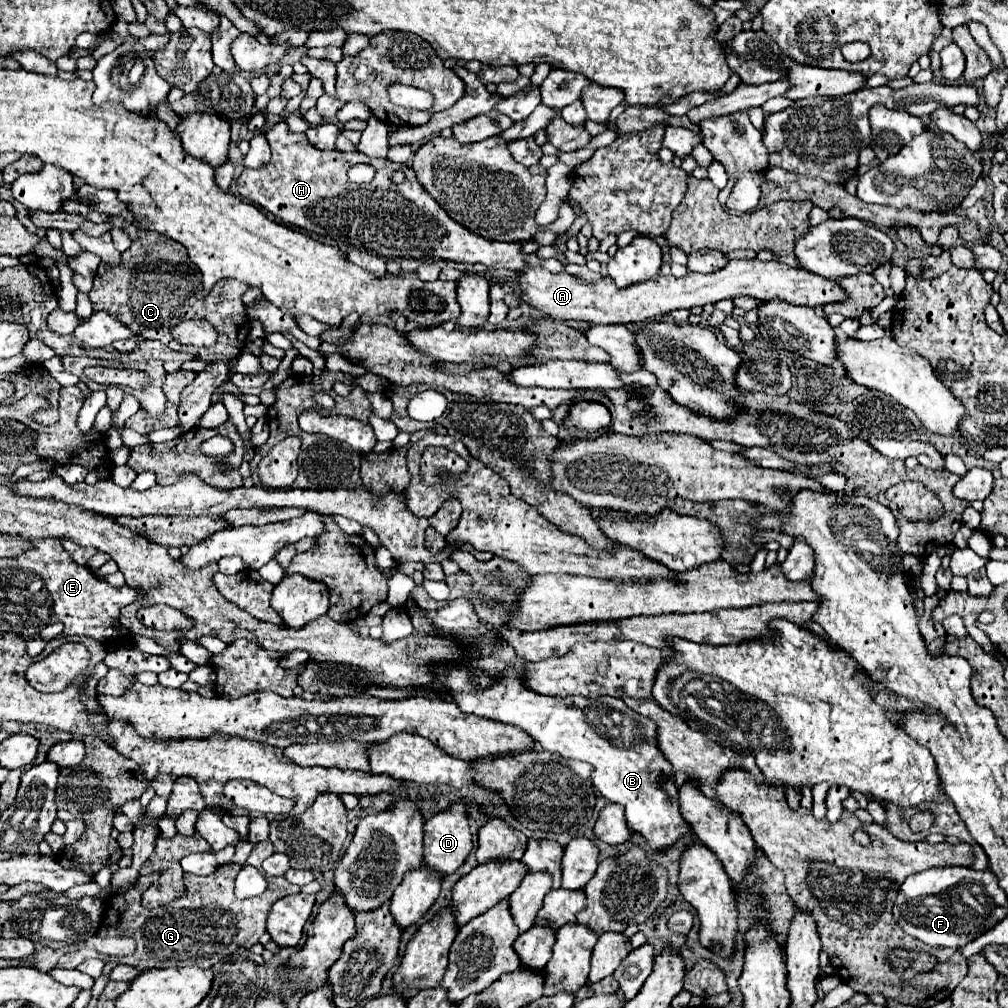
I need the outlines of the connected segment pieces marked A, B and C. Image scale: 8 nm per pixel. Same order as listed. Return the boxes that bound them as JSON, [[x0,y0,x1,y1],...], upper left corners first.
[[521,258,845,324],[427,598,689,850],[89,224,249,354]]

